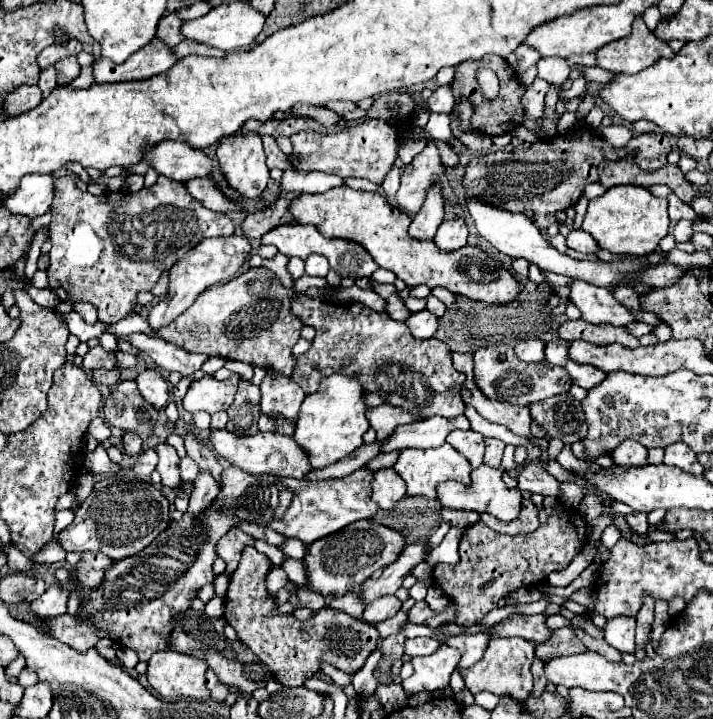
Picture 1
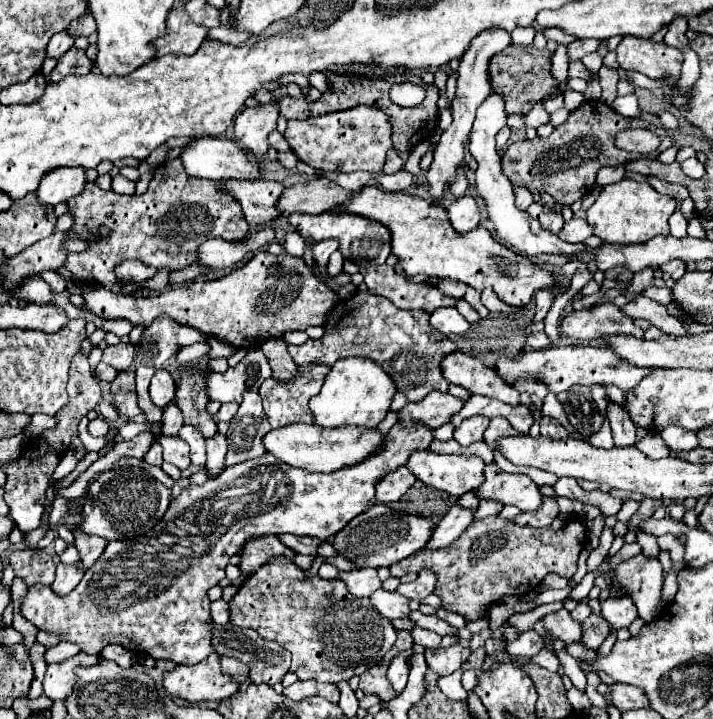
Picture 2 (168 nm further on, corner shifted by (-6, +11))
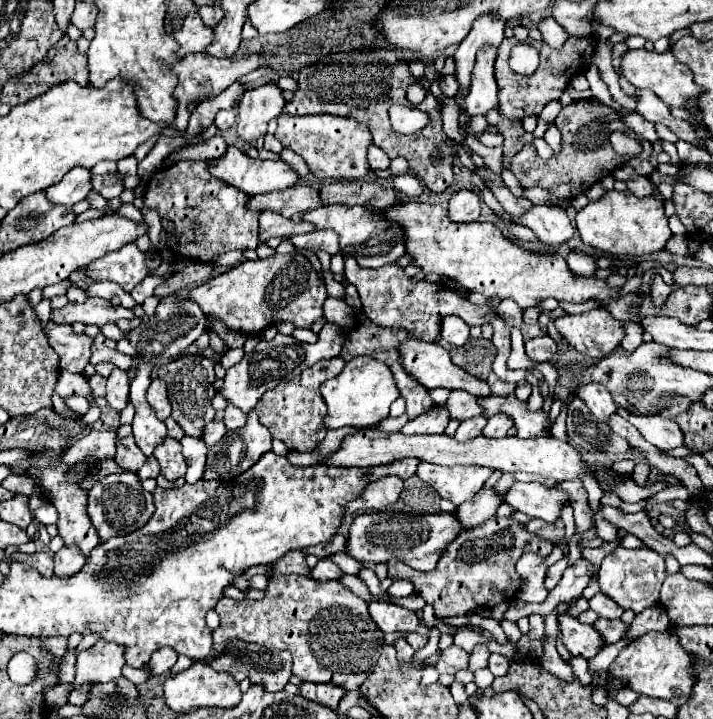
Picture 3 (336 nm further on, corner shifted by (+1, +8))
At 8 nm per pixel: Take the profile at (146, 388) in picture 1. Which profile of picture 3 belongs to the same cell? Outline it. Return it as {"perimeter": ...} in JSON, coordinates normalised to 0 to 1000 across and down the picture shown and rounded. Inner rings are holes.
{"perimeter":[[[227,527],[213,530],[205,552],[208,552],[208,561],[224,586],[238,580],[238,558],[236,558],[236,547],[233,547],[233,533]]]}

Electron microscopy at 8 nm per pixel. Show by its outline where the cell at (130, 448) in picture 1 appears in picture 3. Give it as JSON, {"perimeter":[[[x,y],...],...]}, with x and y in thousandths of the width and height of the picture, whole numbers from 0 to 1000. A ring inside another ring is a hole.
{"perimeter":[[[174,608],[165,613],[165,630],[160,636],[160,641],[174,652],[174,655],[185,655],[191,658],[202,641],[205,641],[205,633],[191,622],[188,616],[188,608]]]}

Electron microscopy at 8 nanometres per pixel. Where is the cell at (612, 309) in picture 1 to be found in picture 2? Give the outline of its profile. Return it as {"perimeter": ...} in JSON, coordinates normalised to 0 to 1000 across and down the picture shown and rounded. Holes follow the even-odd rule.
{"perimeter":[[[896,412],[885,420],[879,420],[877,426],[868,428],[877,439],[885,439],[885,442],[902,442],[902,445],[910,445],[916,453],[927,456],[933,465],[947,465],[947,467],[958,467],[964,465],[955,445],[952,442],[944,442],[935,428],[924,420],[916,420],[913,414],[905,414],[905,412]]]}

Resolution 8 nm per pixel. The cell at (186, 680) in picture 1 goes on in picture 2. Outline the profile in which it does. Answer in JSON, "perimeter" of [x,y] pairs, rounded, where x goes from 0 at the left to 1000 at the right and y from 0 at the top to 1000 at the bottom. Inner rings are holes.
{"perimeter":[[[299,907],[290,912],[290,918],[279,924],[248,924],[240,935],[229,937],[229,954],[237,965],[259,971],[265,976],[282,976],[282,974],[313,974],[321,971],[332,962],[332,949],[324,946],[318,937],[310,935],[307,929],[307,912]]]}

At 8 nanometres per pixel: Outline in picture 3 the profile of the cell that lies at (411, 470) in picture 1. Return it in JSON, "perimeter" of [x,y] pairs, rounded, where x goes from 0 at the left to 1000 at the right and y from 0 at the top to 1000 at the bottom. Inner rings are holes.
{"perimeter":[[[595,641],[586,647],[586,663],[595,672],[606,675],[620,694],[628,694],[640,705],[662,694],[679,677],[687,661],[690,655],[679,650],[651,650],[651,647],[620,650]]]}

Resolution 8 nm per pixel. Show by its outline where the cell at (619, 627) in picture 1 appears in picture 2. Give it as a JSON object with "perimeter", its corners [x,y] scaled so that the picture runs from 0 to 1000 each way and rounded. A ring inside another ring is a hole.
{"perimeter":[[[851,832],[843,837],[843,854],[857,868],[860,876],[882,873],[882,868],[893,860],[893,846],[882,832]]]}

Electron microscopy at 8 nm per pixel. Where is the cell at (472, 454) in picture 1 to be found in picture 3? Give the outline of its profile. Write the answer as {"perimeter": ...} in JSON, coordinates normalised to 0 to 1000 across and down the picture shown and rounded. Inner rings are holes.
{"perimeter":[[[662,580],[662,583],[654,583],[654,586],[645,588],[645,594],[642,594],[642,599],[640,599],[637,608],[645,611],[645,613],[665,611],[668,605],[676,602],[679,591],[682,591],[682,580]]]}

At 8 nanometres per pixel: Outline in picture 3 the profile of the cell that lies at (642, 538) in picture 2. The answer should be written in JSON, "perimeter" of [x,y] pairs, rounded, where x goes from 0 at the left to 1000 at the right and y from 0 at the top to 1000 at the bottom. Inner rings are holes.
{"perimeter":[[[844,702],[839,705],[833,722],[836,722],[836,744],[839,744],[842,750],[847,750],[847,752],[870,752],[870,750],[864,747],[864,733],[844,719]]]}

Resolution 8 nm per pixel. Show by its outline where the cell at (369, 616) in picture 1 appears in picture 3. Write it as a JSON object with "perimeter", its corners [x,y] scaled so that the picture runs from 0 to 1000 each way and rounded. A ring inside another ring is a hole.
{"perimeter":[[[522,836],[516,844],[519,844],[519,858],[539,880],[572,878],[572,880],[588,879],[600,885],[603,879],[600,872],[589,869],[589,861],[583,858],[581,850],[572,850],[550,839],[533,839],[533,836]]]}

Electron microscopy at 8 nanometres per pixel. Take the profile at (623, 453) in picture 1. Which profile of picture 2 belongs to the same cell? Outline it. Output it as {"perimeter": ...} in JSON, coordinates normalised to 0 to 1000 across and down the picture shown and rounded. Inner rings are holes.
{"perimeter":[[[854,562],[854,587],[860,598],[863,620],[891,620],[893,615],[893,592],[885,587],[879,573],[868,562]]]}

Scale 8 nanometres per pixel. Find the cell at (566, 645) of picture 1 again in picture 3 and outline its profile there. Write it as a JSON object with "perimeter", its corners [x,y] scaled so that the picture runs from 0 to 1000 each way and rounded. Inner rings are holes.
{"perimeter":[[[839,861],[833,866],[833,872],[847,883],[847,892],[850,894],[864,894],[867,889],[872,889],[881,878],[881,869],[872,864],[872,861],[861,861],[861,864],[853,864],[853,861]]]}

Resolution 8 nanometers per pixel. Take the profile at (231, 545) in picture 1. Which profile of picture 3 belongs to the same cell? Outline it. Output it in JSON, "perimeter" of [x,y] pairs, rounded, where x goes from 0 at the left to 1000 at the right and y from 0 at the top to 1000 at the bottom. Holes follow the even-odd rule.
{"perimeter":[[[407,766],[404,772],[398,772],[398,777],[393,777],[393,783],[384,783],[381,789],[384,800],[404,800],[404,797],[435,800],[435,789],[429,786],[424,766]]]}

